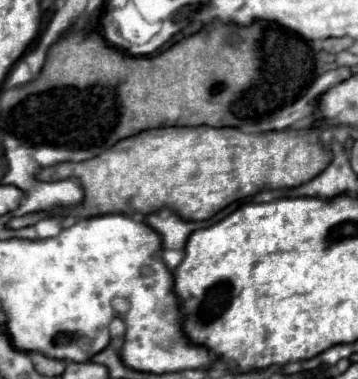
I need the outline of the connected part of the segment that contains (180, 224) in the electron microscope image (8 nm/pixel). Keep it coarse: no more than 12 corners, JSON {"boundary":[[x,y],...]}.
{"boundary":[[156,211],[146,223],[162,235],[166,249],[182,249],[190,233],[210,221],[184,221],[176,213]]}

